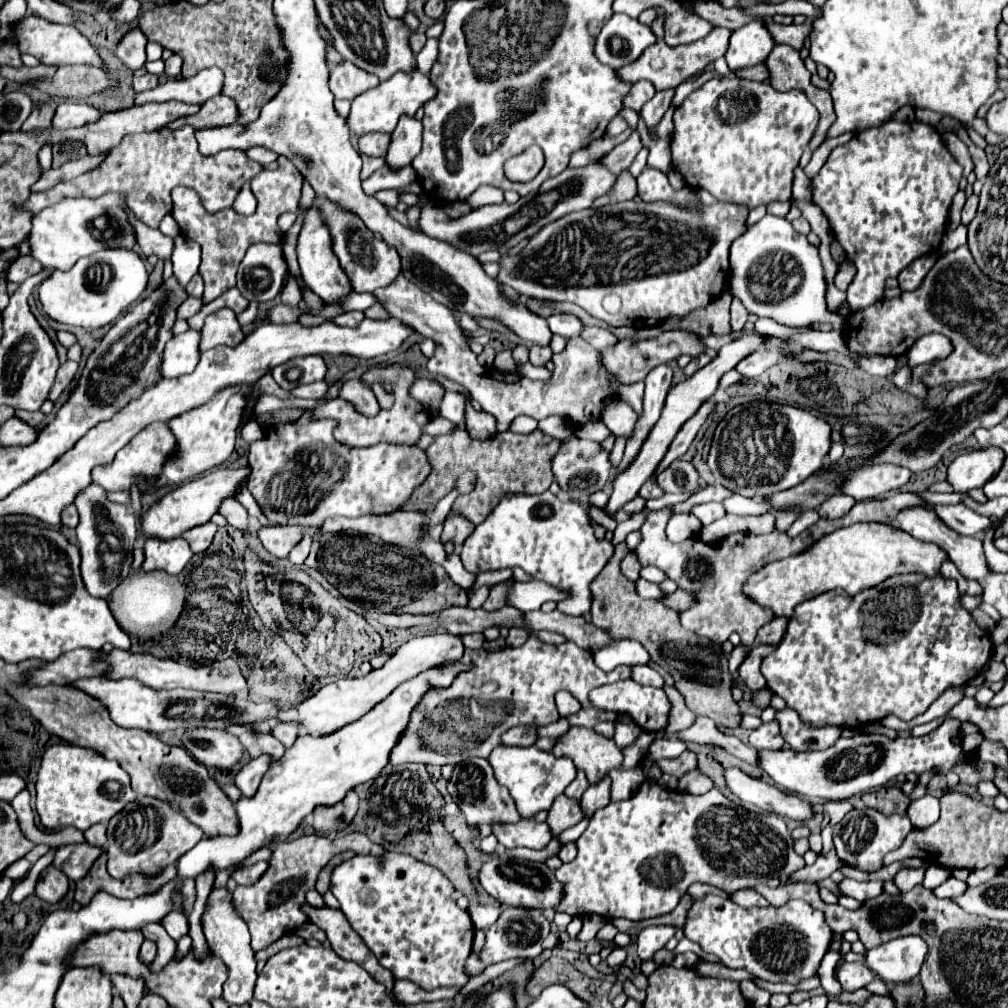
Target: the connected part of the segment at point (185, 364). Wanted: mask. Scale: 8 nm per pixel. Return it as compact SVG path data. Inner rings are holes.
M188 330L184 334L174 336L162 360L162 376L174 378L182 374L190 374L200 362L200 330Z

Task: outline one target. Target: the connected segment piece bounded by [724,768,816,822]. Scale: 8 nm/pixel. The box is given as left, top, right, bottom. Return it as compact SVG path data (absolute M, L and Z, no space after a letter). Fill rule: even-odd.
M728 768L724 776L726 776L728 788L740 800L750 802L764 812L772 812L772 814L778 814L778 816L784 816L790 820L798 820L798 822L808 822L816 816L810 802L802 800L796 794L782 792L780 788L770 786L758 778L752 778L738 768Z

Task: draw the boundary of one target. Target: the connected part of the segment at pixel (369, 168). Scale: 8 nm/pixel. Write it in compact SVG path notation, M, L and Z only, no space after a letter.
M362 156L362 160L364 160L364 166L362 166L362 178L368 178L374 170L378 170L378 168L382 168L386 162L384 162L384 158L374 158L374 156Z

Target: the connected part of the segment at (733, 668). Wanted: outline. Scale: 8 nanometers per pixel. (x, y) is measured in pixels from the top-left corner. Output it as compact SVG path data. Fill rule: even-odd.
M740 644L740 646L736 646L736 648L732 650L728 657L729 671L732 675L737 673L738 667L744 660L744 654L748 654L750 648L752 648L752 646L742 646L742 644Z

